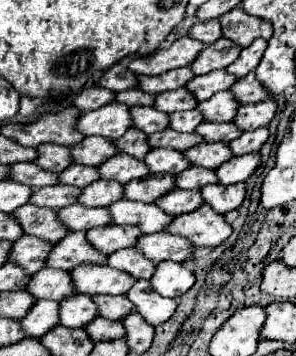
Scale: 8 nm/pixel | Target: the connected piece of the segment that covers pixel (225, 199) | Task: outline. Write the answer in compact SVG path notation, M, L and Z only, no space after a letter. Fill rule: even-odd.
M207 184L201 190L203 200L219 214L227 214L229 210L239 208L239 204L245 198L245 184L233 184L233 186L219 186L219 184Z

